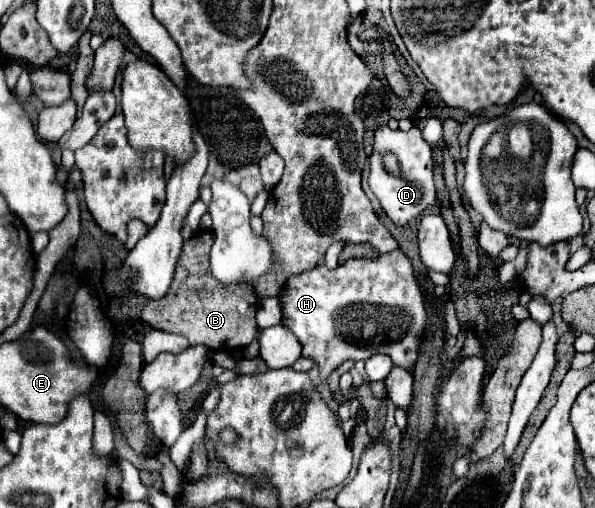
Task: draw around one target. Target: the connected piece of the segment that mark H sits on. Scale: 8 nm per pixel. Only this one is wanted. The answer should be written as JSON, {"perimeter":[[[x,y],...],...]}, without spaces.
{"perimeter":[[[401,249],[379,255],[377,259],[349,259],[345,265],[339,265],[333,271],[329,271],[325,265],[317,265],[307,273],[291,275],[281,305],[283,325],[287,325],[303,345],[303,357],[319,365],[321,379],[327,379],[331,371],[345,361],[367,361],[377,353],[391,357],[393,365],[407,371],[413,369],[419,359],[421,341],[427,327],[425,299],[413,275],[411,261]]]}

